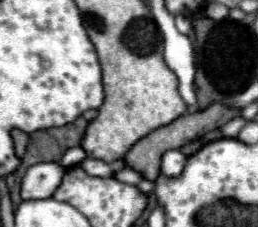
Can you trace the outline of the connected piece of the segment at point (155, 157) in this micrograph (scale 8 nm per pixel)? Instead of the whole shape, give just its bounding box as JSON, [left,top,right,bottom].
[124,104,240,180]

